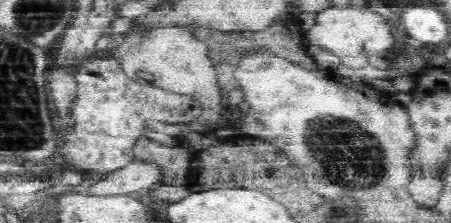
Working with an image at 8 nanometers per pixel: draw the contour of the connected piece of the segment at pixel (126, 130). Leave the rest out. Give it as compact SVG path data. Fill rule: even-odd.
M95 59L95 62L87 62L76 74L79 87L79 98L74 104L74 119L76 127L69 136L65 137L63 150L65 160L78 170L94 170L103 175L110 175L125 168L136 159L133 152L133 142L138 136L143 135L147 126L147 118L151 118L151 125L156 121L168 122L169 124L183 124L190 120L200 118L204 103L190 94L171 92L149 82L137 82L130 79L115 59Z

